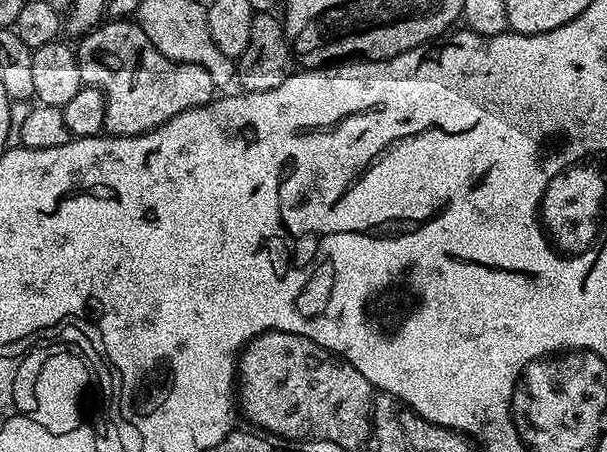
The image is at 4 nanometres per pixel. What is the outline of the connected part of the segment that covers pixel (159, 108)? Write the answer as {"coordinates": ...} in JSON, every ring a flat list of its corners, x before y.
{"coordinates":[[105,20,79,41,75,50,84,85,102,91,106,99,105,134,133,137,148,133,182,111,212,104,217,96,218,87,206,67,171,61,146,39,146,31,135,20]]}

